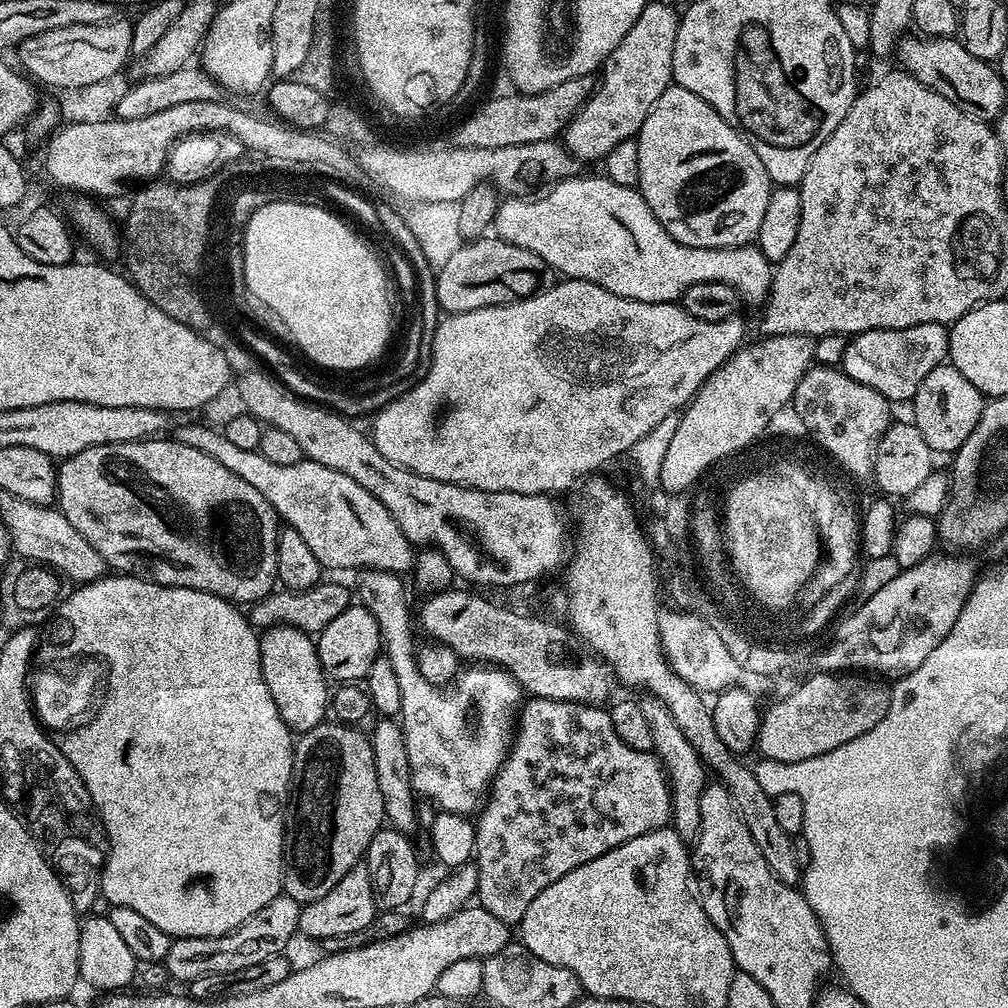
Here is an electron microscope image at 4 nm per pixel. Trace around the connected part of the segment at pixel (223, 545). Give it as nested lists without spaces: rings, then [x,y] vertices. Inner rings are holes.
[[[153,438],[106,446],[90,446],[90,450],[82,450],[78,454],[61,459],[56,474],[56,500],[61,514],[68,519],[70,526],[74,526],[74,530],[78,530],[78,534],[82,534],[82,538],[86,538],[86,542],[90,542],[90,546],[94,546],[94,550],[98,550],[98,554],[104,556],[105,561],[112,562],[123,552],[141,552],[144,556],[153,556],[156,559],[152,564],[150,576],[157,584],[167,588],[202,590],[223,600],[235,601],[240,606],[255,604],[257,600],[273,591],[278,584],[276,579],[276,538],[278,535],[276,511],[268,505],[266,498],[262,498],[262,494],[258,494],[258,490],[254,490],[254,486],[250,486],[250,482],[242,482],[238,474],[230,474],[230,470],[226,470],[222,462],[214,462],[210,454],[202,454],[202,450],[194,450],[178,438],[164,439]]]

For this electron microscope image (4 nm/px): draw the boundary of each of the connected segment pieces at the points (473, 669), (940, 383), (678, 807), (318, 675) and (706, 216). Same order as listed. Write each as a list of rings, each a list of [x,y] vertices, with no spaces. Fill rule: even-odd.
[[[364,570],[359,573],[360,576],[360,592],[358,588],[358,596],[362,599],[363,607],[371,612],[372,617],[378,622],[380,627],[380,643],[382,645],[383,655],[387,656],[390,666],[394,666],[394,674],[398,678],[398,690],[402,690],[402,706],[400,707],[399,723],[404,729],[404,741],[406,742],[406,754],[410,758],[410,770],[412,771],[412,788],[417,794],[417,797],[429,800],[432,804],[437,804],[435,807],[441,812],[453,812],[462,816],[471,817],[473,814],[479,813],[482,805],[486,800],[486,793],[489,791],[492,783],[492,777],[496,775],[496,769],[500,767],[505,755],[506,749],[510,744],[510,724],[508,728],[508,711],[511,710],[512,704],[519,705],[521,703],[522,689],[520,684],[514,679],[510,673],[505,672],[503,668],[495,666],[468,666],[457,675],[454,686],[437,686],[431,684],[428,679],[422,674],[422,670],[416,661],[417,645],[412,645],[412,620],[414,624],[414,616],[408,613],[408,596],[404,593],[404,584],[399,575],[390,572],[378,572],[375,570]],[[472,708],[472,720],[476,723],[476,728],[468,728],[468,711]]]
[[[945,362],[930,370],[922,386],[918,386],[910,401],[913,416],[911,419],[922,438],[926,438],[926,442],[932,447],[933,453],[955,454],[978,426],[985,403],[985,397],[974,386],[974,382],[970,382],[970,378],[962,375],[953,364]]]
[[[644,698],[639,703],[642,706],[642,715],[650,725],[650,731],[654,737],[652,751],[656,753],[670,777],[670,787],[674,793],[671,823],[682,839],[686,842],[695,841],[700,834],[700,803],[706,787],[706,779],[704,780],[706,765],[694,750],[694,746],[690,746],[678,722],[674,722],[674,714],[663,702],[655,698]]]
[[[289,624],[267,629],[260,636],[260,661],[266,690],[270,690],[270,698],[274,698],[274,706],[278,706],[278,714],[289,732],[303,734],[325,723],[330,712],[329,681],[320,665],[316,640],[309,633]]]
[[[673,83],[654,102],[634,139],[638,146],[638,191],[675,240],[695,248],[742,248],[755,241],[774,185],[766,166],[762,166],[762,158],[754,154],[754,146],[737,128],[727,124],[718,110],[698,98],[698,94]]]

